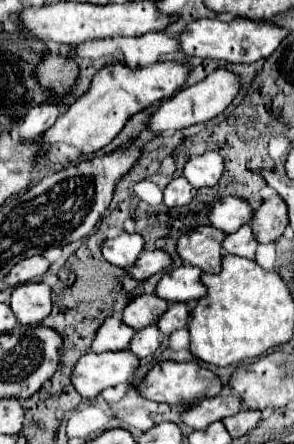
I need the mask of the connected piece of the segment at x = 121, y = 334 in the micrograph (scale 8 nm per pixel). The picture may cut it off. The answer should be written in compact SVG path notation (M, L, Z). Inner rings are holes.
M110 316L98 330L94 342L92 342L92 352L100 354L100 352L118 352L118 350L126 350L130 346L132 336L136 334L136 330L128 328L120 318Z

